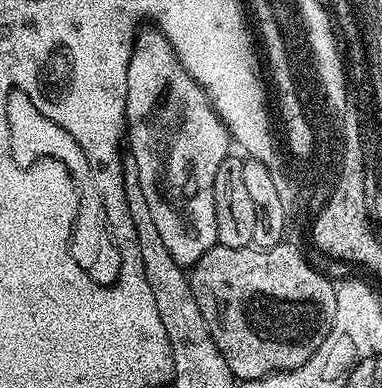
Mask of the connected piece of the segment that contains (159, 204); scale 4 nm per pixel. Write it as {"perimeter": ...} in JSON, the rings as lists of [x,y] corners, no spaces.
{"perimeter":[[[159,31],[152,32],[136,34],[133,54],[127,67],[127,91],[123,95],[127,149],[135,159],[139,184],[143,186],[143,199],[147,199],[151,220],[155,223],[155,231],[159,231],[159,239],[163,239],[163,247],[171,251],[171,259],[175,259],[175,263],[182,267],[192,267],[207,250],[217,244],[213,175],[219,169],[219,163],[230,156],[231,138],[225,130],[225,124],[217,120],[217,112],[201,86],[178,63],[169,40]]]}

